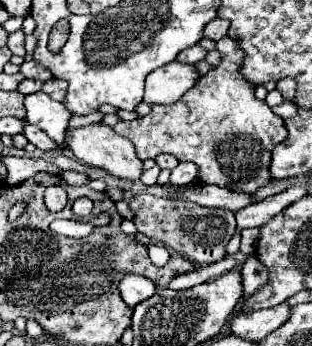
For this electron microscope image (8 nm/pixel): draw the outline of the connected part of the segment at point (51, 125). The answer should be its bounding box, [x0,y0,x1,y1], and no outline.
[25,92,71,146]

